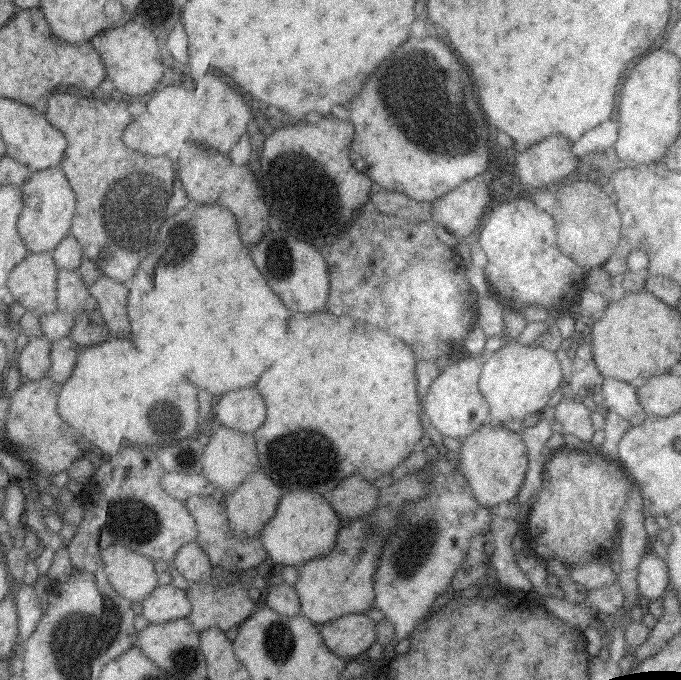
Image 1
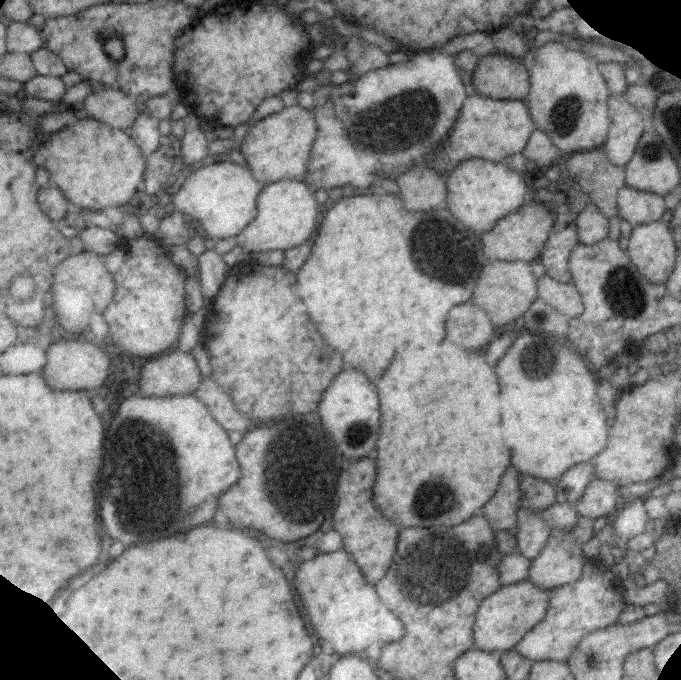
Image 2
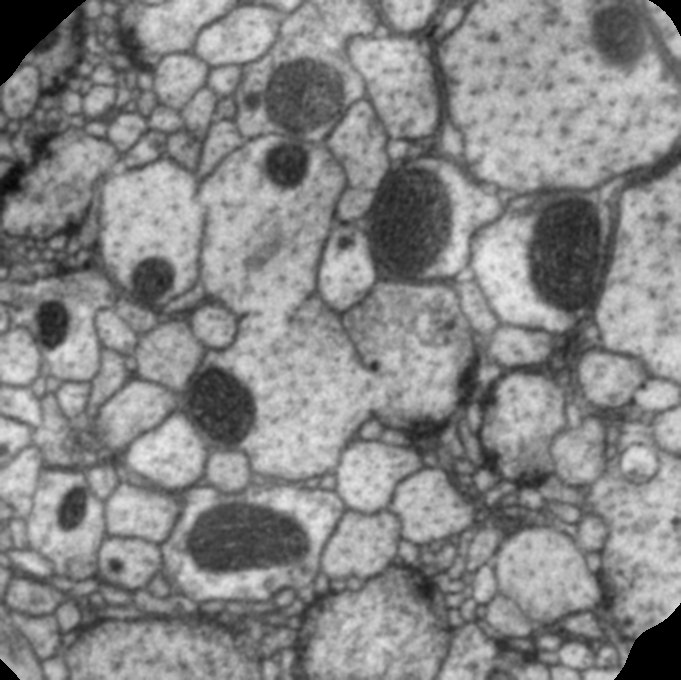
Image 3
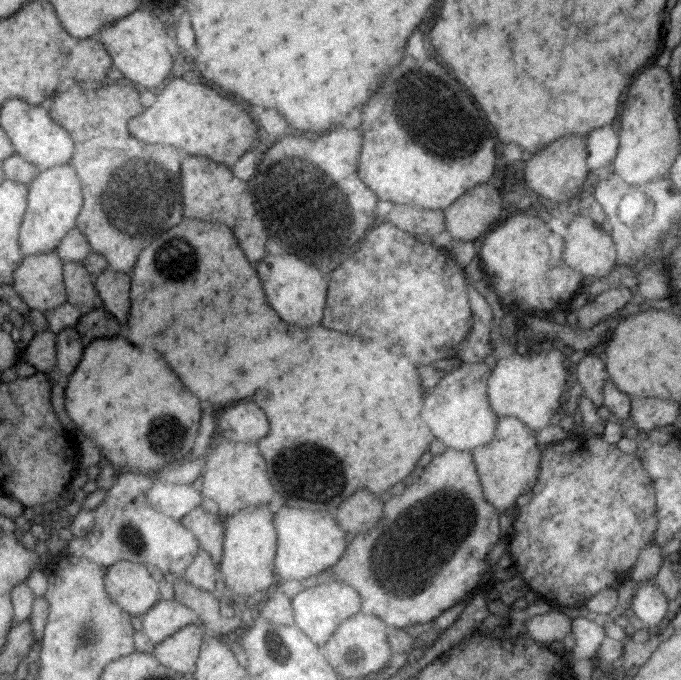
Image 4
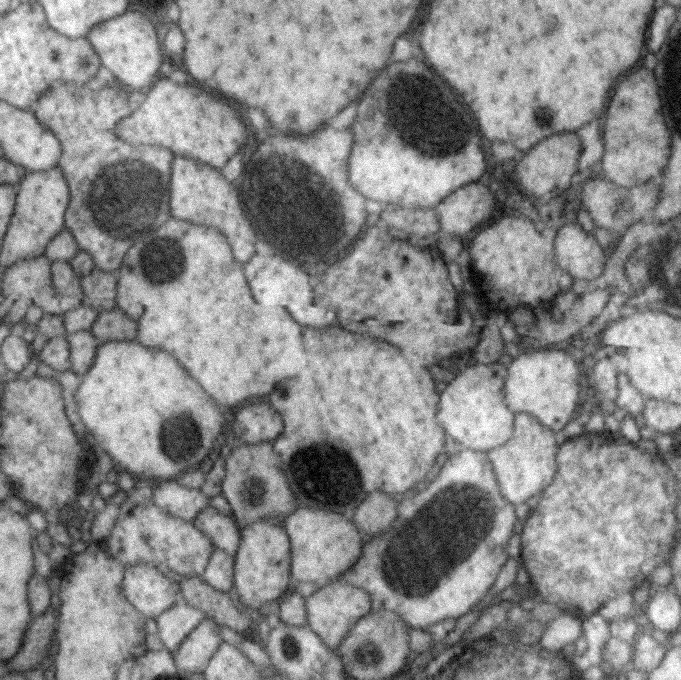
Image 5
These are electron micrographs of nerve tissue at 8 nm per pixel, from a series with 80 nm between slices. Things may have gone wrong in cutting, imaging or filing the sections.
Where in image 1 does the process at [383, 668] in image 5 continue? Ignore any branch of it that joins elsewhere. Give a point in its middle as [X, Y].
[352, 636]

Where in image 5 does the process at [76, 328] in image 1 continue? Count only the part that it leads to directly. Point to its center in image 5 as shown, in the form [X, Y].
[112, 326]

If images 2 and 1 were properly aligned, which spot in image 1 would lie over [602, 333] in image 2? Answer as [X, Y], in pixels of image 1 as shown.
[128, 477]

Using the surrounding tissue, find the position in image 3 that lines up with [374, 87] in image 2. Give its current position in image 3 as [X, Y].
[250, 579]

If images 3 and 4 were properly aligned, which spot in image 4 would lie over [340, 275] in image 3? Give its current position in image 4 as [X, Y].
[293, 295]

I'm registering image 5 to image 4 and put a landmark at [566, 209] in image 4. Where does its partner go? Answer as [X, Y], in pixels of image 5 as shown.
[553, 208]

